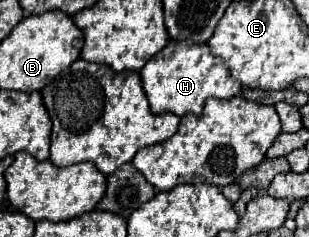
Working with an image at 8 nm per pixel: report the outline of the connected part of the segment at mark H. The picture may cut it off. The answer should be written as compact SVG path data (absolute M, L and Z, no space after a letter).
M169 41L167 47L151 57L141 69L141 81L153 113L169 111L179 117L187 113L199 117L203 111L203 103L209 97L229 99L241 93L241 83L231 79L221 57L213 57L209 45L197 45L193 41Z

